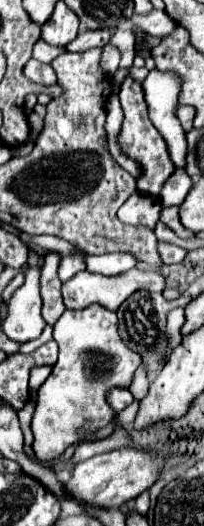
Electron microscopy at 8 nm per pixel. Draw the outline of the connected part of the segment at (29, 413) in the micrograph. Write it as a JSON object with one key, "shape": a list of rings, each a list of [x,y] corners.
{"shape":[[[29,401],[29,403],[19,411],[19,421],[21,421],[23,435],[25,435],[25,445],[31,445],[31,443],[33,443],[33,435],[31,435],[31,417],[33,417],[33,411],[35,411],[35,403],[33,403],[33,401]]]}

